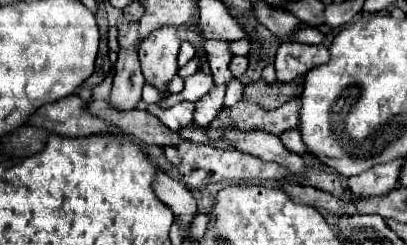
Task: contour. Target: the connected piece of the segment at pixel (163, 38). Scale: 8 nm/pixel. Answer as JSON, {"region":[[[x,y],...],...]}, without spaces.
{"region":[[[177,27],[155,29],[139,47],[139,63],[145,83],[157,87],[163,93],[159,105],[165,103],[169,95],[167,85],[177,75],[179,47],[181,47],[181,39]]]}

